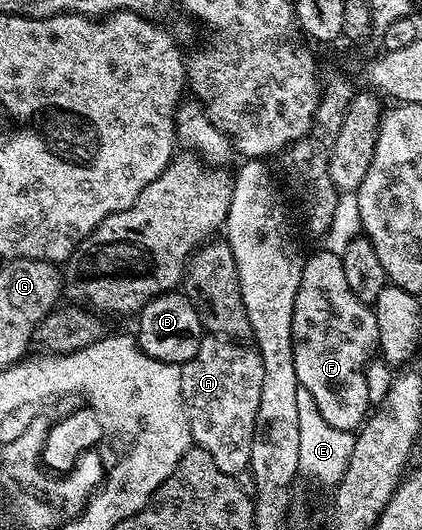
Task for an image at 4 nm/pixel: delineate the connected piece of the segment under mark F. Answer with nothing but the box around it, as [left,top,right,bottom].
[293,247,379,431]

